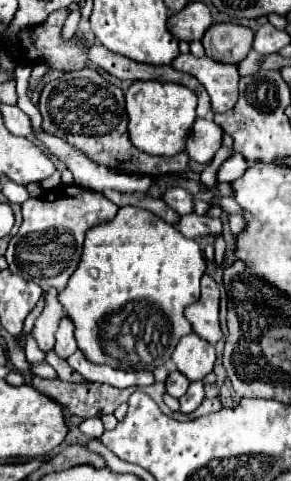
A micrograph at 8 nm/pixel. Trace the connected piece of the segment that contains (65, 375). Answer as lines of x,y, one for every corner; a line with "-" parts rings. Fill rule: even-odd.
54,351
46,353
46,363
50,363
56,369
58,377
64,379
64,381
74,381
74,383
82,383
84,381
84,377
78,375
64,359
58,359
58,355
54,355

